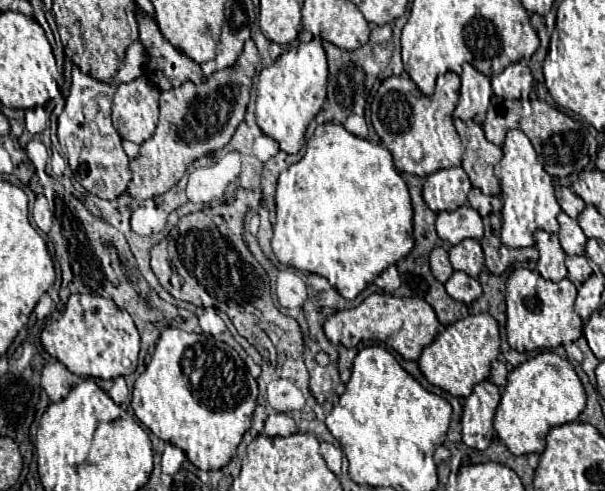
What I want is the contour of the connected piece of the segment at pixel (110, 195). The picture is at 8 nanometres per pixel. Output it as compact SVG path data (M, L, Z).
M134 41L134 45L126 49L124 63L118 70L114 83L100 83L94 77L84 75L80 69L74 69L70 95L66 99L62 115L58 117L58 139L62 145L62 155L66 157L80 185L92 195L98 195L102 199L116 199L126 191L126 185L130 181L128 155L124 153L120 135L116 133L110 119L110 107L116 85L140 77L144 61L146 61L146 47L140 41Z

